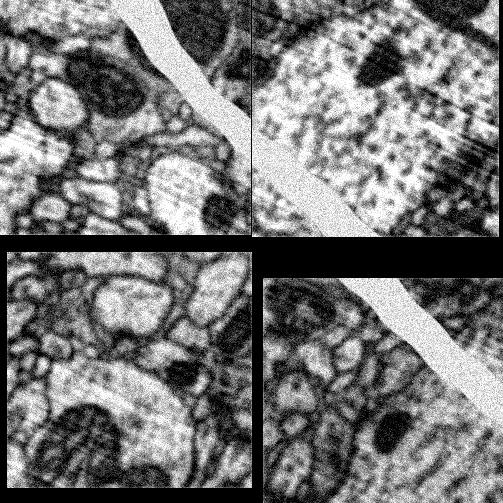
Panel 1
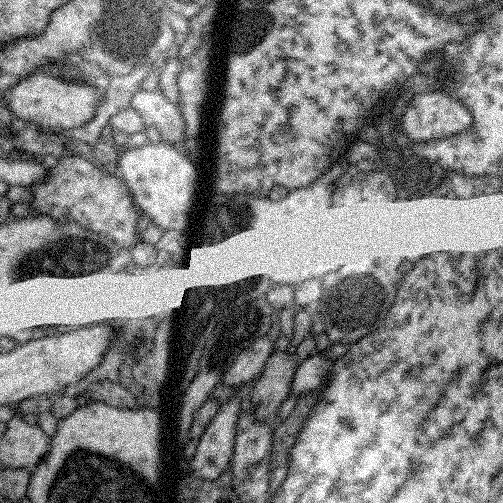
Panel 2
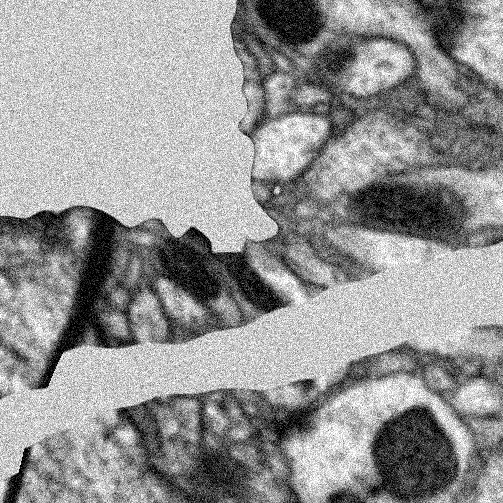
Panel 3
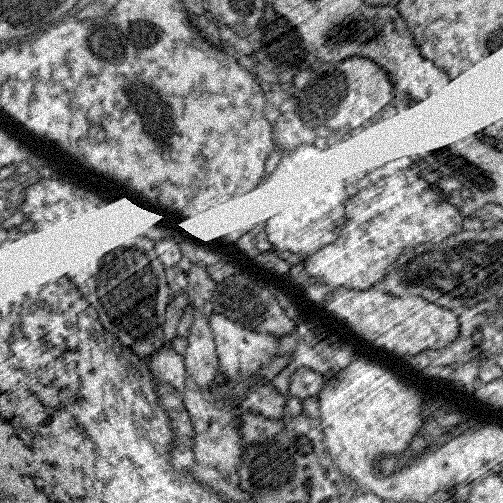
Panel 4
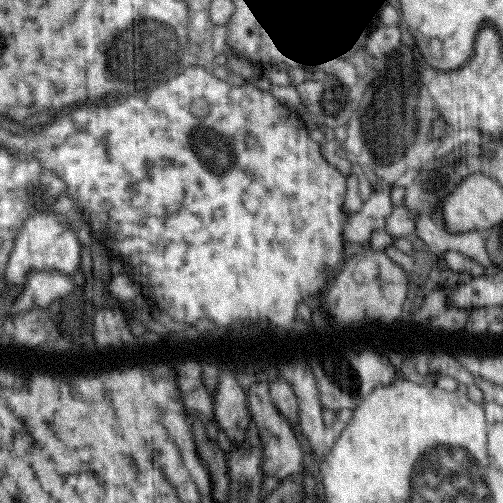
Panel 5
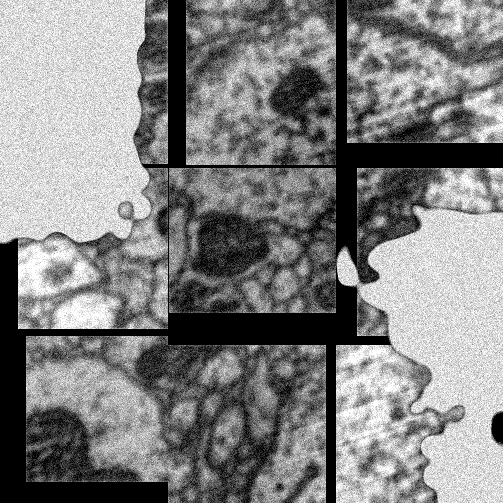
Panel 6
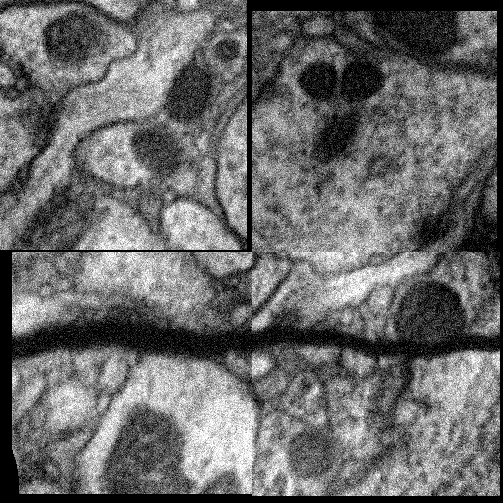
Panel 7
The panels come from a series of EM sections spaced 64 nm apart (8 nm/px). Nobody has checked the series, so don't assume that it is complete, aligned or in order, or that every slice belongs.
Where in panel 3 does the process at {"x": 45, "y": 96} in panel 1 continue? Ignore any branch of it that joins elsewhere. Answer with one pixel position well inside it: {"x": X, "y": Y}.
{"x": 370, "y": 68}

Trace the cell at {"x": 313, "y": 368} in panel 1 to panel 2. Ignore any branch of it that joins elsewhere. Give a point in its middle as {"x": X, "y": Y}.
{"x": 286, "y": 315}

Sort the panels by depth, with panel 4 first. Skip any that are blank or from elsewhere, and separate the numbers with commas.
4, 7, 3, 2, 5, 6, 1

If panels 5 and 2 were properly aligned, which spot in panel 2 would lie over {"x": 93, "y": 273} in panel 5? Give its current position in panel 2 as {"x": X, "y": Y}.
{"x": 390, "y": 140}

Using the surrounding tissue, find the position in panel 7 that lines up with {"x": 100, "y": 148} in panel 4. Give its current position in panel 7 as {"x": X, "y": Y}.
{"x": 375, "y": 180}

